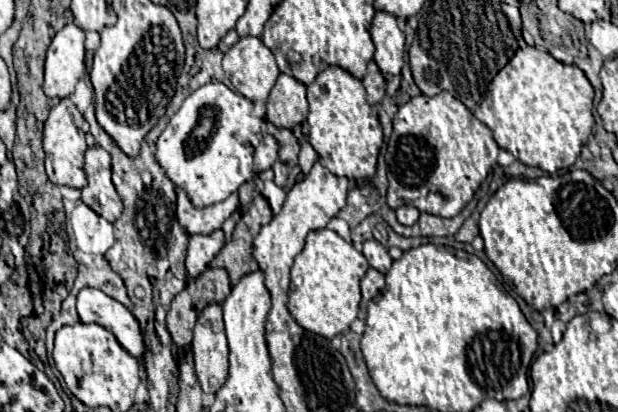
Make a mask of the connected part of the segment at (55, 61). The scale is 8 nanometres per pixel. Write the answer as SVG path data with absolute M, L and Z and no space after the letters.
M68 24L52 38L46 52L44 94L48 98L68 98L84 70L84 30Z

